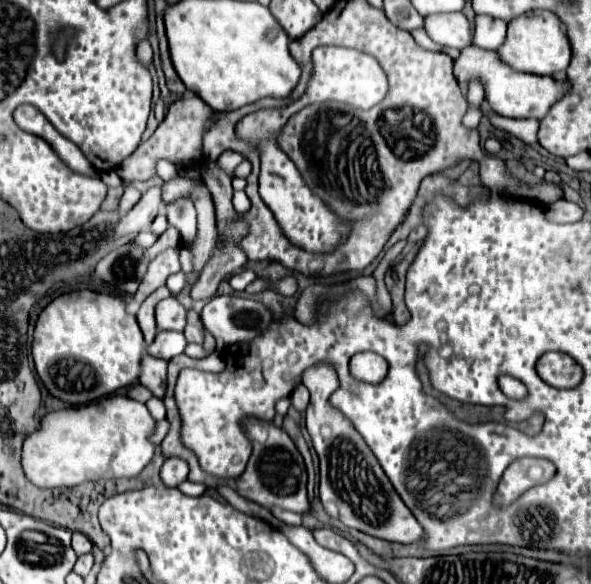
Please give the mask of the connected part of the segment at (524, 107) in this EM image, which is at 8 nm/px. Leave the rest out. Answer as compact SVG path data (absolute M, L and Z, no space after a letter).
M475 45L465 47L459 53L459 57L455 59L455 77L459 83L471 81L471 79L481 79L491 109L497 115L503 115L509 119L537 119L537 121L541 121L545 117L545 113L551 109L551 105L555 105L555 101L559 101L561 97L565 97L569 93L567 79L557 81L549 75L543 77L543 75L529 75L529 73L511 71L505 63L499 61L495 51L485 51Z

